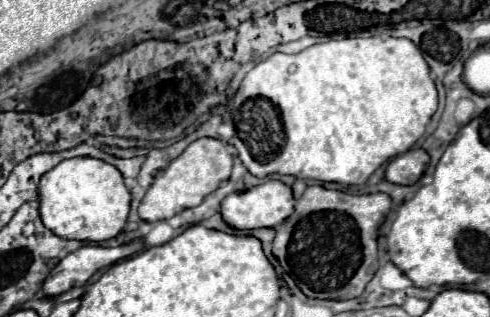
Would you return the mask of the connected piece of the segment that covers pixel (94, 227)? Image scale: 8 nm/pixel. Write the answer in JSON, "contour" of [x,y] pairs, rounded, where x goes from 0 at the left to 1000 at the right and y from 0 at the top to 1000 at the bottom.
{"contour":[[[141,498],[84,555],[80,675],[88,707],[133,757],[214,763],[235,751],[263,681],[267,612],[251,580],[247,543],[198,498]]]}

